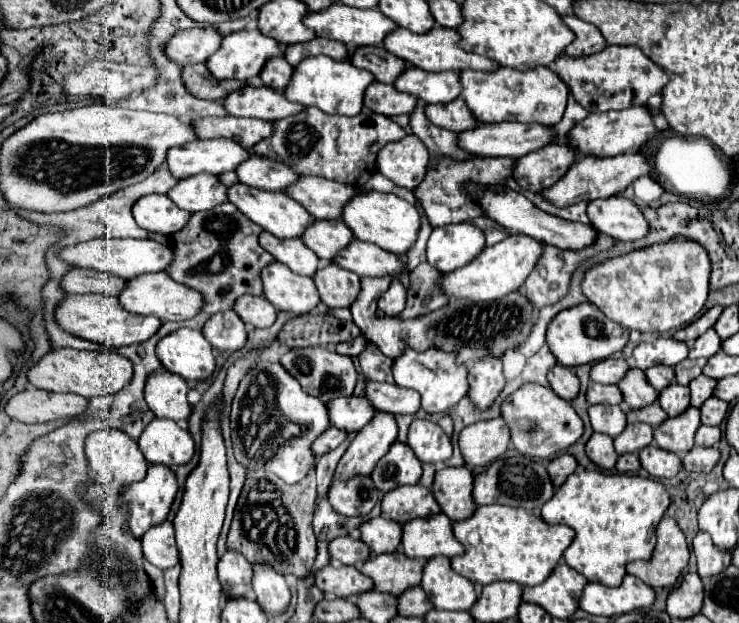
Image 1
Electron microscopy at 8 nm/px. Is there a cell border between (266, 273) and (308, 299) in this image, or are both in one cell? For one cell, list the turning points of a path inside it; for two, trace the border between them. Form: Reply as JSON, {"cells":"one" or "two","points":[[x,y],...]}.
{"cells":"one","points":[[270,282],[290,294]]}

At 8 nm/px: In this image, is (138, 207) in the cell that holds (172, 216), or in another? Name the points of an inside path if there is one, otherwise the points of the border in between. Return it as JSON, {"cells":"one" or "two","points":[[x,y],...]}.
{"cells":"one","points":[[171,217]]}

